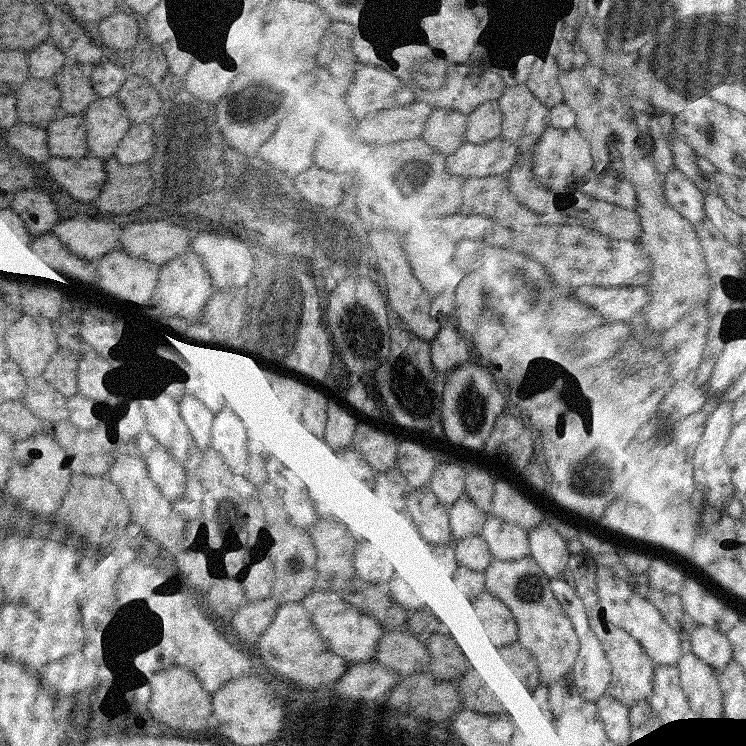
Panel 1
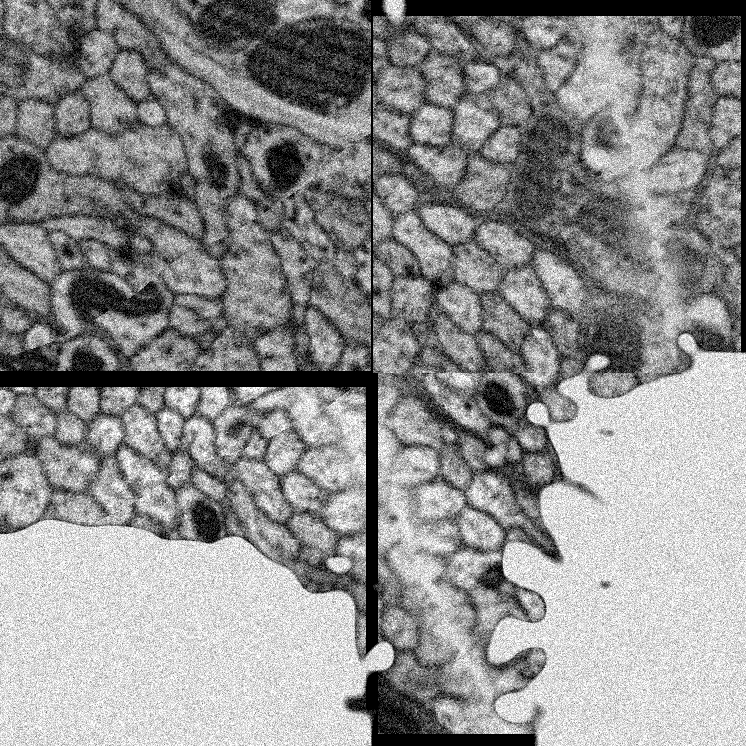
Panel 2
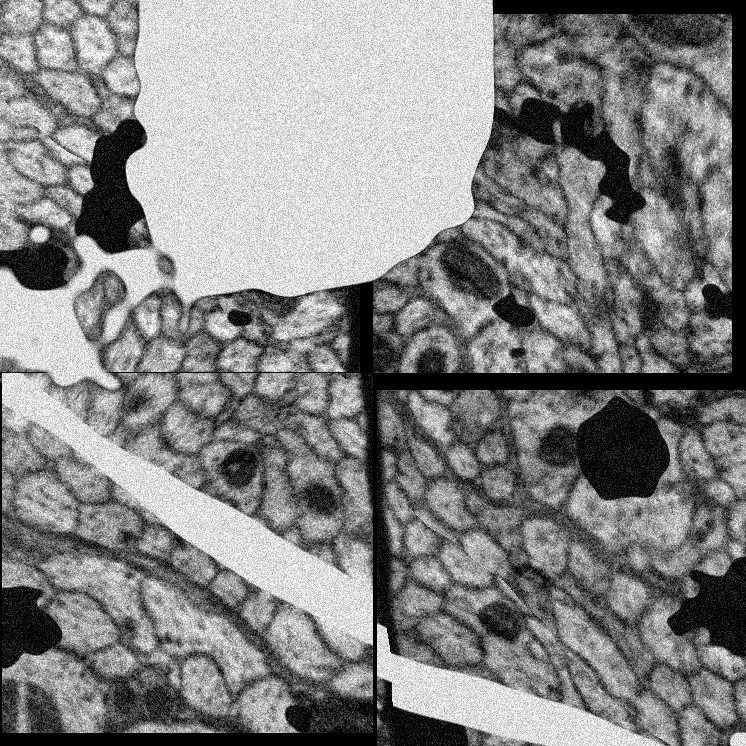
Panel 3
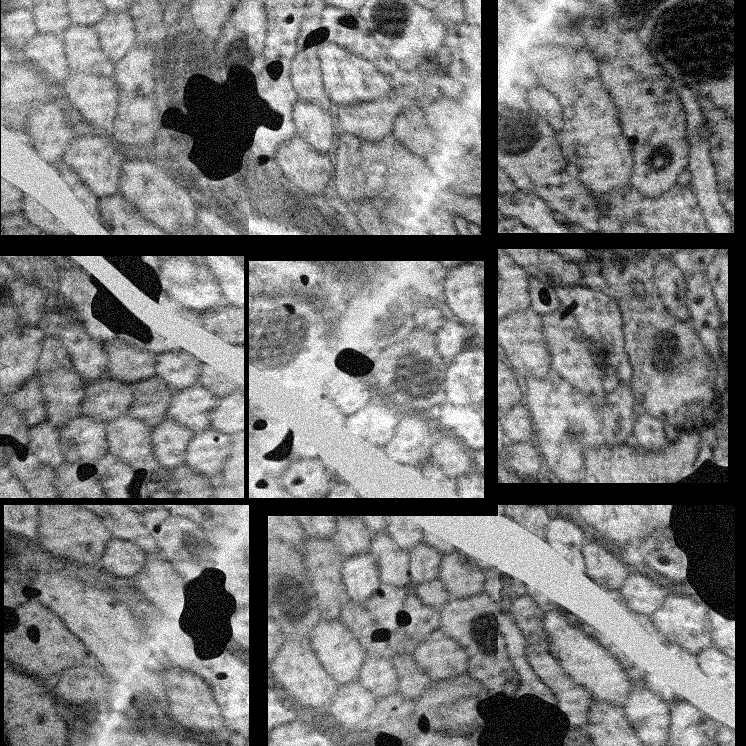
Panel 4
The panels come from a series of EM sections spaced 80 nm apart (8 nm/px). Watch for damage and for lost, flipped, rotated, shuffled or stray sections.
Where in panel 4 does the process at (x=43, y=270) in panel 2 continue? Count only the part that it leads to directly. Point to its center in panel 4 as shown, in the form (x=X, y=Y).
(x=442, y=224)

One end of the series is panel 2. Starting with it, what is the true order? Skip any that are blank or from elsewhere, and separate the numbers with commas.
2, 1, 3, 4

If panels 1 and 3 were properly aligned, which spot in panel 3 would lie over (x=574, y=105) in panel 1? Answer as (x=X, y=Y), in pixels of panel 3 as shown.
(x=534, y=83)

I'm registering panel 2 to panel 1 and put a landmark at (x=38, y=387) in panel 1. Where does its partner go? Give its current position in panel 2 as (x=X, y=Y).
(x=30, y=402)

